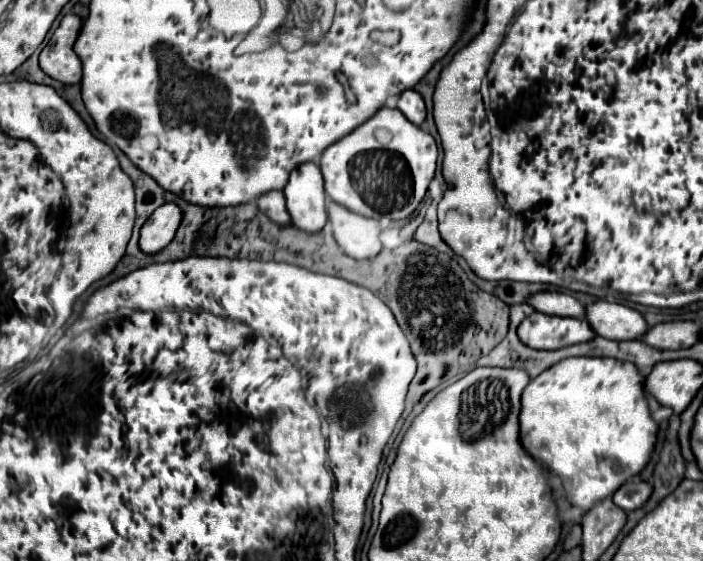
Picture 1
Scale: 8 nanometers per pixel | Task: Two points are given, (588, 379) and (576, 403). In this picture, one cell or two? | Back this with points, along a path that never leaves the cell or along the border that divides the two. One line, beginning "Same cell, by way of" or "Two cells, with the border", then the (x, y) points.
Same cell, by way of (579, 391)

